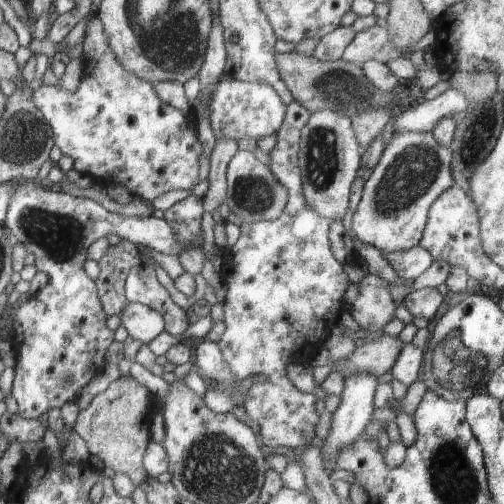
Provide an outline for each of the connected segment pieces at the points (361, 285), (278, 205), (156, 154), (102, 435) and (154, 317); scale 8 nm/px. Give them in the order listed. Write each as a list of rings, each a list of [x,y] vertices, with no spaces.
[[[368,272],[357,285],[358,297],[351,305],[350,314],[362,329],[370,332],[382,329],[394,318],[397,307],[388,282]]]
[[[239,150],[228,163],[225,202],[238,219],[249,223],[275,221],[282,214],[288,199],[287,188],[276,178],[269,166],[256,159],[254,153]]]
[[[97,17],[87,20],[82,50],[83,55],[81,58],[84,60],[85,64],[81,82],[76,92],[67,91],[59,84],[41,85],[38,89],[32,90],[32,101],[36,105],[36,108],[40,109],[44,120],[50,125],[54,144],[60,148],[63,156],[70,156],[70,158],[72,158],[73,169],[78,170],[78,172],[81,172],[82,174],[90,175],[94,178],[95,182],[100,182],[102,185],[109,186],[111,184],[122,184],[122,186],[126,186],[126,188],[130,190],[132,195],[140,197],[148,203],[169,190],[186,191],[195,187],[200,181],[198,178],[198,176],[200,176],[198,170],[200,170],[200,155],[203,152],[203,146],[200,139],[197,137],[197,133],[194,131],[194,128],[189,127],[189,122],[187,121],[188,116],[181,110],[162,102],[160,97],[156,94],[156,91],[153,89],[153,84],[151,82],[148,82],[147,80],[140,78],[137,74],[126,70],[117,61],[116,55],[114,54],[112,47],[109,45],[106,33],[104,32],[103,24]]]
[[[120,377],[94,396],[86,408],[79,410],[73,430],[86,442],[90,456],[102,460],[106,468],[129,476],[138,488],[149,476],[142,458],[151,442],[150,426],[156,412],[153,394],[144,385],[135,379]]]
[[[128,303],[120,314],[121,324],[128,334],[144,345],[165,330],[163,316],[153,308],[140,303]]]

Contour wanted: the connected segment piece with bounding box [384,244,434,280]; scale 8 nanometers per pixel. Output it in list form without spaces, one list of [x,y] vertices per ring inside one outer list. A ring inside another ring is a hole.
[[[419,244],[407,251],[394,251],[391,255],[384,254],[388,264],[400,277],[407,280],[418,278],[431,264],[433,256]]]

